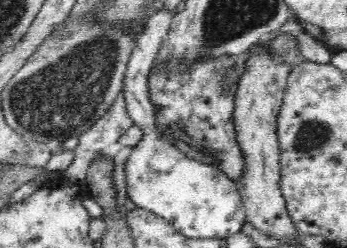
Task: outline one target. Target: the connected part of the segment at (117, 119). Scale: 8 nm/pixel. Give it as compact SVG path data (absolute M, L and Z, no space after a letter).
M124 91L110 107L110 111L101 117L92 127L79 136L79 142L72 152L75 161L62 175L70 182L84 182L89 165L97 153L114 145L123 133L133 124L133 119L127 114Z

